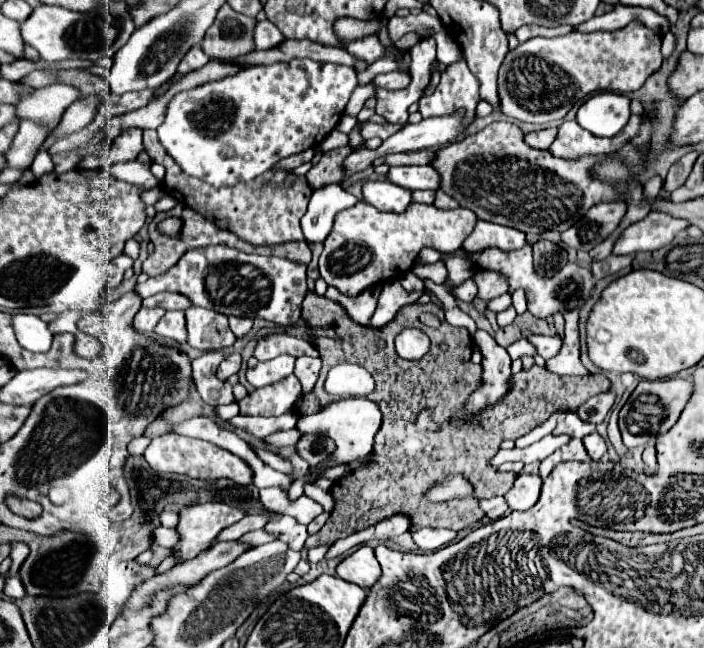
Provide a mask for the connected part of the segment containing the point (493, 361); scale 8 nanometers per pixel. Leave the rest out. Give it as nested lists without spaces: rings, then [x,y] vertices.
[[[478,329],[474,335],[476,345],[482,351],[482,367],[484,367],[484,385],[476,393],[468,397],[468,403],[464,411],[460,413],[460,419],[470,419],[480,413],[480,409],[494,405],[504,393],[506,393],[506,381],[512,375],[510,373],[510,355],[504,347],[500,347],[494,337],[488,331]]]

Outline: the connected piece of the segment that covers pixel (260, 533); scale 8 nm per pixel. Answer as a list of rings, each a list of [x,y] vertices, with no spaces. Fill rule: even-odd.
[[[259,529],[243,535],[237,541],[248,544],[251,547],[256,547],[268,543],[270,541],[274,541],[276,539],[277,537],[275,535],[272,535],[271,533],[264,531],[264,529]]]

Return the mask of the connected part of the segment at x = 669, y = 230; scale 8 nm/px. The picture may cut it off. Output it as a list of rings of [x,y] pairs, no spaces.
[[[648,213],[642,221],[630,225],[614,245],[616,255],[634,255],[636,251],[654,251],[668,245],[688,223],[666,213]]]

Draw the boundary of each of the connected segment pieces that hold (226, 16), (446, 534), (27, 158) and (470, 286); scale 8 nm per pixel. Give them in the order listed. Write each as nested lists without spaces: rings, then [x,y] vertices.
[[[228,5],[218,9],[212,27],[202,39],[202,51],[210,59],[232,59],[254,51],[252,45],[252,17],[232,11]]]
[[[424,527],[424,529],[416,531],[412,537],[414,537],[414,543],[424,553],[432,553],[432,551],[438,551],[444,545],[452,543],[456,539],[456,535],[458,533],[452,531],[452,529],[430,529],[430,527]]]
[[[24,119],[20,121],[20,131],[14,137],[12,149],[8,151],[8,167],[30,167],[36,151],[48,137],[48,129],[36,121]]]
[[[468,279],[468,281],[464,281],[464,285],[460,285],[460,289],[456,289],[456,293],[454,293],[460,301],[466,301],[466,303],[470,303],[474,297],[476,297],[476,283],[472,281],[472,279]]]

